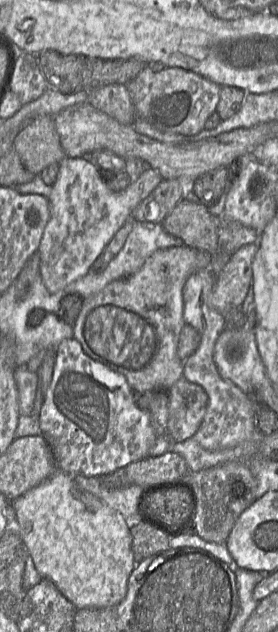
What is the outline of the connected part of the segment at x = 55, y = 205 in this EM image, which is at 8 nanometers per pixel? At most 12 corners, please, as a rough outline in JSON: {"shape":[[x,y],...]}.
{"shape":[[66,156],[37,249],[51,293],[91,270],[163,180],[149,167],[114,192]]}

